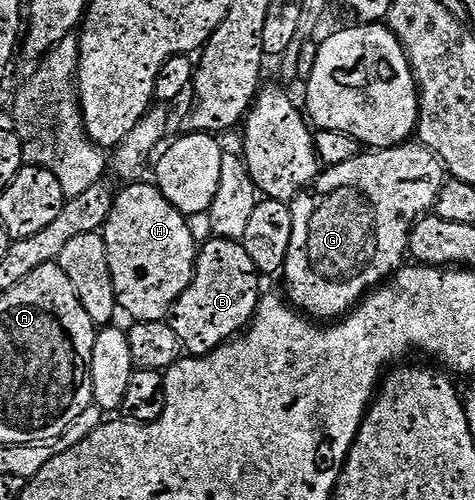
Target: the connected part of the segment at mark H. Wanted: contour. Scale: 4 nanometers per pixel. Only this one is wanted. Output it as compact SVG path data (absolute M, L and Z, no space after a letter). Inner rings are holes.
M134 181L126 187L117 192L114 196L114 204L112 205L112 213L108 217L104 234L106 237L106 248L108 249L108 265L112 269L112 281L116 289L116 297L118 298L119 308L123 312L127 311L131 316L129 317L134 321L156 321L157 319L165 320L169 316L174 303L182 296L184 289L188 289L188 285L194 276L194 265L198 262L198 252L200 250L199 244L194 244L194 231L190 228L191 220L178 211L168 201L168 197L164 197L164 193L153 182L142 183L143 181Z

